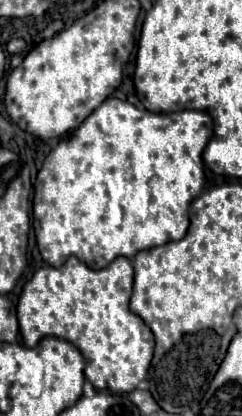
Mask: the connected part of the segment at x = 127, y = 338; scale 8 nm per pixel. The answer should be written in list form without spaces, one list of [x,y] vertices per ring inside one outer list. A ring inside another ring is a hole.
[[[76,256],[68,258],[66,264],[60,268],[52,268],[52,266],[40,268],[32,276],[32,280],[24,284],[18,300],[18,322],[24,344],[28,348],[34,348],[44,336],[68,340],[70,344],[80,348],[82,356],[86,358],[86,378],[94,384],[94,388],[110,390],[110,392],[132,392],[138,386],[138,382],[144,380],[154,352],[152,330],[144,324],[140,316],[136,316],[128,308],[132,296],[132,278],[134,278],[134,270],[126,258],[116,258],[104,270],[92,270]]]

